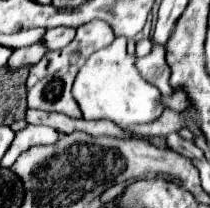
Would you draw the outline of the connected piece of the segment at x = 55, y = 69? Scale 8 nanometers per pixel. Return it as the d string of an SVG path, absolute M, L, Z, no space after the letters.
M93 19L91 23L85 23L77 29L77 37L61 51L47 53L37 65L31 67L27 77L27 105L29 109L43 109L43 111L59 111L69 117L81 117L79 105L75 103L71 95L71 83L75 81L77 71L83 67L83 63L89 59L91 53L107 47L115 39L115 33L111 33L111 25L103 23L101 19Z

